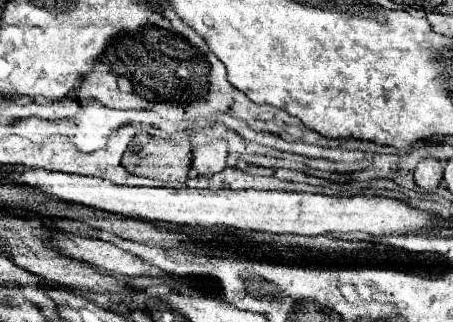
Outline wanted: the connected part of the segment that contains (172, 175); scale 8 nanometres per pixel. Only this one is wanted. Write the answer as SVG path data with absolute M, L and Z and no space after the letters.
M137 133L131 139L121 163L133 175L183 185L187 181L187 173L191 169L191 157L193 157L193 153L191 153L189 141L161 141L161 137L153 137L149 133Z

